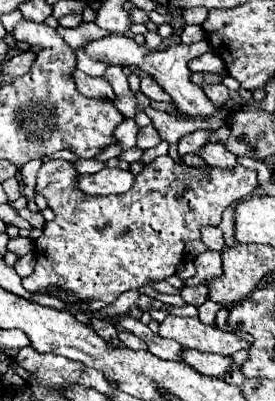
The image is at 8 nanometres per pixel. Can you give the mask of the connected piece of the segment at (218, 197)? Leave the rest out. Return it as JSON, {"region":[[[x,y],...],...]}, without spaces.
{"region":[[[159,156],[147,164],[133,182],[133,188],[123,196],[97,196],[89,198],[75,188],[75,168],[65,160],[49,160],[41,166],[37,174],[37,192],[41,192],[55,218],[45,222],[45,230],[35,238],[35,272],[23,280],[23,288],[29,292],[43,290],[45,286],[57,284],[65,290],[81,294],[85,300],[99,300],[113,304],[119,294],[127,290],[139,290],[141,286],[161,282],[177,272],[177,266],[183,262],[183,248],[189,240],[201,238],[201,226],[217,226],[221,214],[237,200],[245,200],[259,186],[257,172],[243,166],[235,168],[195,168],[175,162],[171,156]]]}

